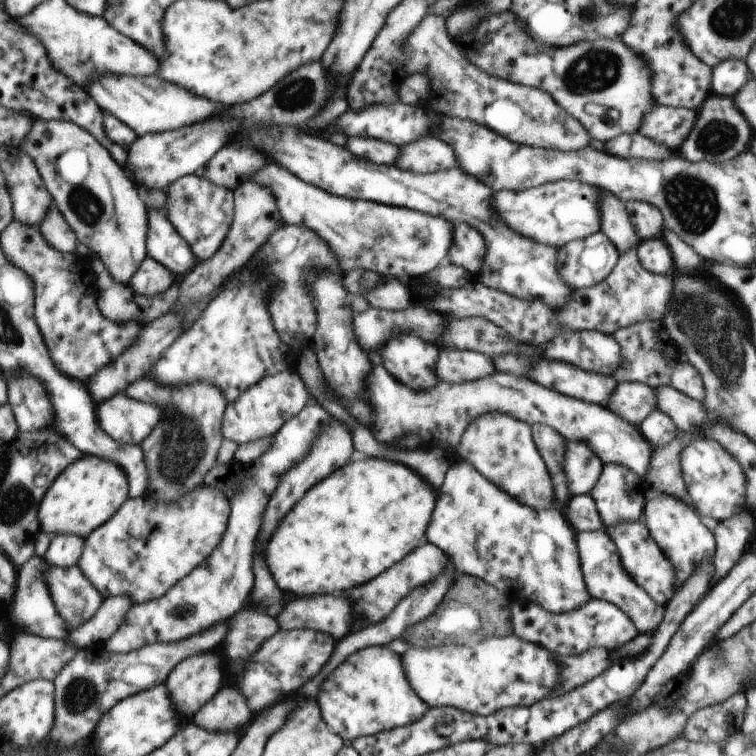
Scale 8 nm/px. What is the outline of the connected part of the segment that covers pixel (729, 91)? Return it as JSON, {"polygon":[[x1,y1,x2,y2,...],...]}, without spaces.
{"polygon":[[726,60,711,68,711,91,713,95,734,97,751,78,742,60]]}

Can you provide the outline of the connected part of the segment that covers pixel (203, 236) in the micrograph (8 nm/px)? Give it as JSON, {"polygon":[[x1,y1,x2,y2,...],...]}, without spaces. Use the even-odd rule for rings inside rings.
{"polygon":[[186,175,175,180,166,191,166,214,180,236,191,245,191,251,199,261,212,258,224,242,233,221,233,191,208,182,200,175]]}

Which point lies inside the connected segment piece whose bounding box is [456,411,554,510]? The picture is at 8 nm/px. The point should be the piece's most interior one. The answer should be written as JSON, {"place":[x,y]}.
{"place":[501,448]}

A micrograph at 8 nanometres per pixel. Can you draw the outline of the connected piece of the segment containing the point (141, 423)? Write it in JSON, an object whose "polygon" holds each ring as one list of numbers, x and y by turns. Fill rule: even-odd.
{"polygon":[[125,393,100,402,100,428,114,440,141,445,162,419,163,408,134,400]]}

